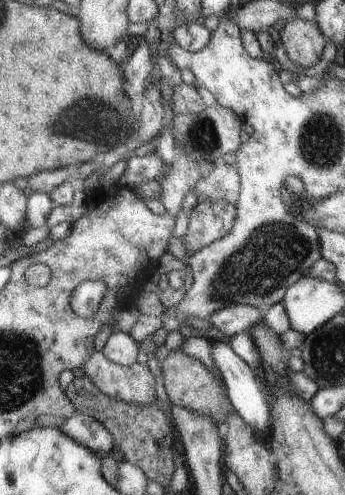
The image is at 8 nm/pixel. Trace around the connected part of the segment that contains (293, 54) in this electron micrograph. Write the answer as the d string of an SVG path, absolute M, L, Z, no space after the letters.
M291 17L279 30L287 58L297 67L306 69L319 61L325 46L325 37L311 20Z

